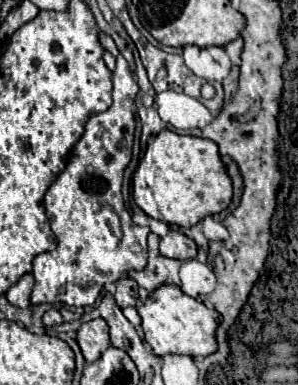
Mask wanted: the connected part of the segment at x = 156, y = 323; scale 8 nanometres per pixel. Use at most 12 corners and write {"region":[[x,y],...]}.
{"region":[[177,285],[139,307],[155,355],[211,355],[219,313]]}

